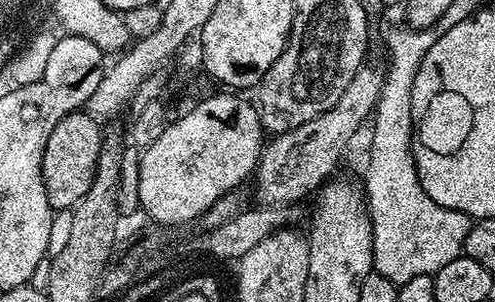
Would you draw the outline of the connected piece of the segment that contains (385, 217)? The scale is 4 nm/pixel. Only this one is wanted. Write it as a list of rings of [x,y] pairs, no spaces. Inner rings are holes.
[[[399,24],[384,34],[388,45],[388,64],[376,109],[370,118],[372,143],[368,146],[368,167],[364,170],[362,189],[372,221],[373,269],[397,286],[415,276],[435,275],[450,260],[461,257],[464,241],[473,219],[467,214],[446,208],[430,198],[422,188],[416,171],[412,93],[414,76],[430,48],[440,39],[436,26],[416,30]]]

